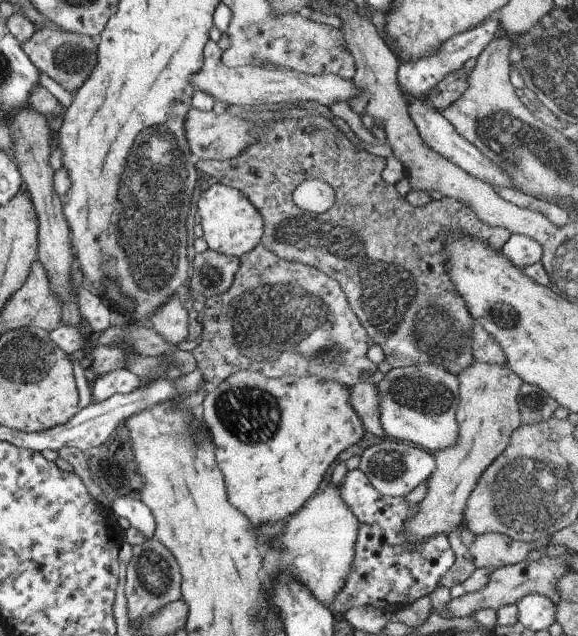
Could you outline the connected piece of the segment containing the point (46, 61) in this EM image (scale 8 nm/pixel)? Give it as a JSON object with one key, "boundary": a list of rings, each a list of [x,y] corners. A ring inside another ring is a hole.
{"boundary":[[[51,27],[37,28],[32,37],[19,46],[39,73],[44,73],[70,93],[75,92],[86,81],[92,67],[96,65],[95,39],[82,34]]]}

